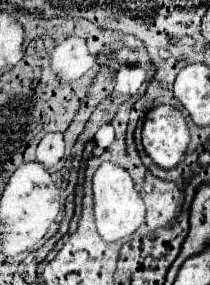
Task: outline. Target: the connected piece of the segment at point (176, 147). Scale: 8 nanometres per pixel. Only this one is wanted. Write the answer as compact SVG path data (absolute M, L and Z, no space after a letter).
M158 105L148 111L142 123L142 147L162 169L174 169L190 143L186 119L172 105Z

